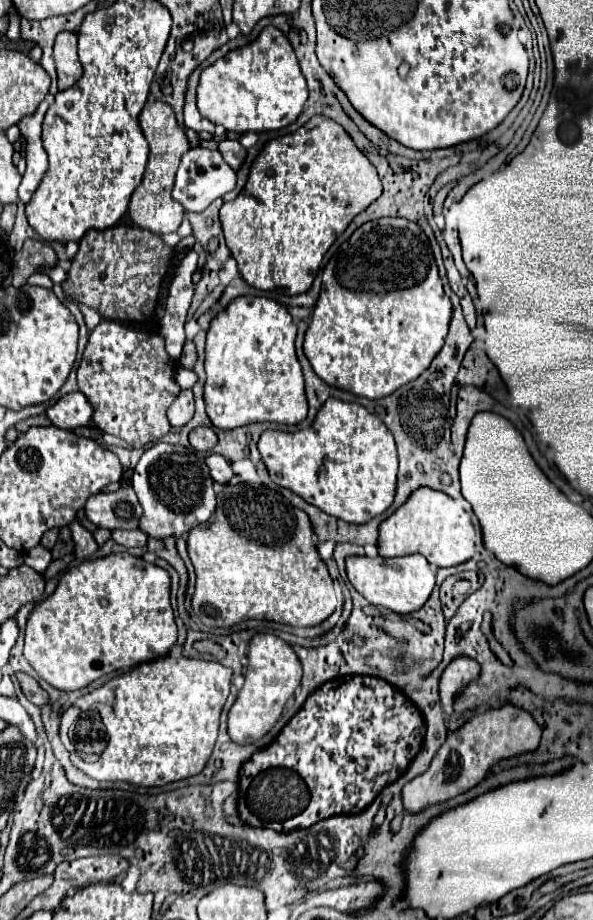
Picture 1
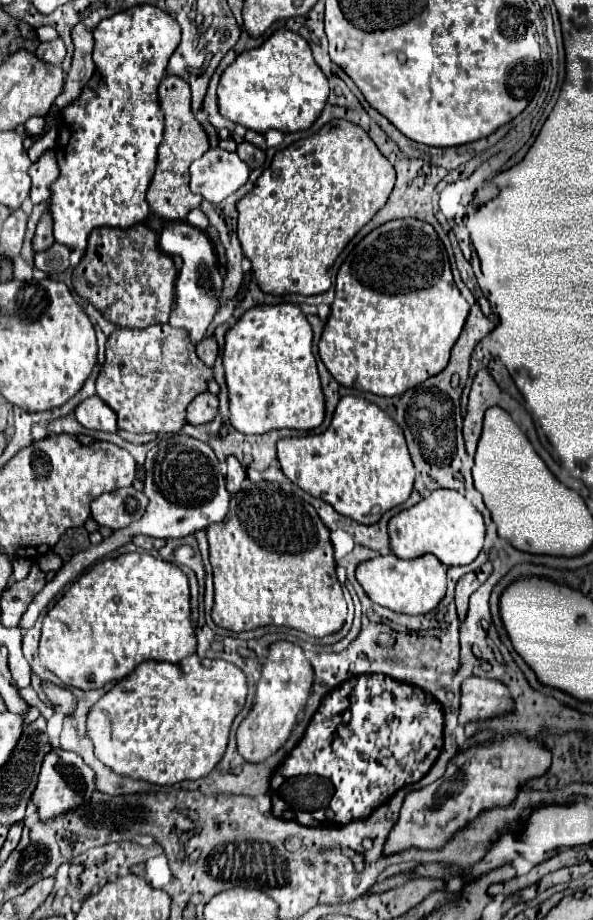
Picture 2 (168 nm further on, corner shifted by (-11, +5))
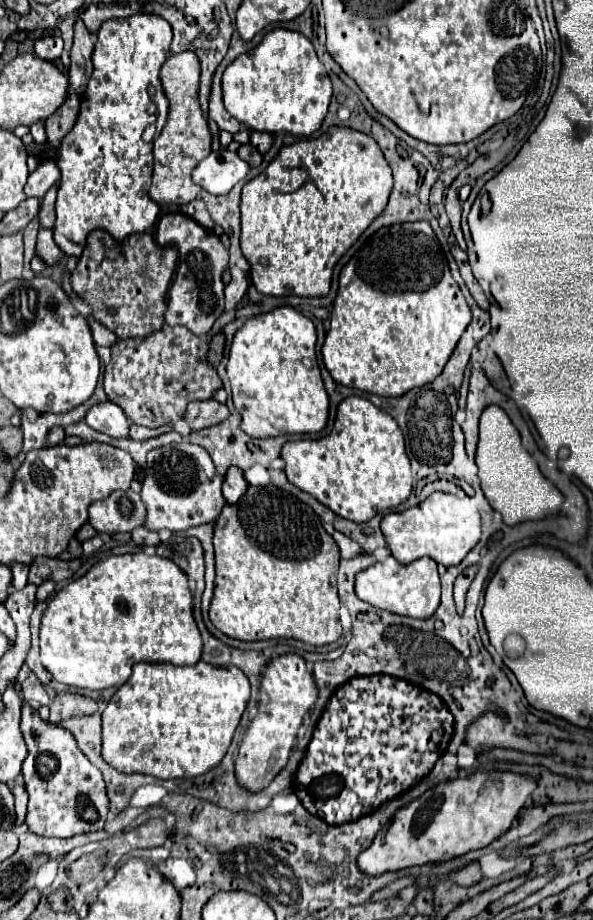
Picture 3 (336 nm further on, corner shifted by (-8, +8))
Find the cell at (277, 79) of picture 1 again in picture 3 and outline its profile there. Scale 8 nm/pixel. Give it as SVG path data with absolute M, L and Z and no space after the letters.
M272 30L250 52L238 56L222 76L226 110L242 124L260 132L290 132L310 136L326 118L332 82L318 60L312 42L292 30Z

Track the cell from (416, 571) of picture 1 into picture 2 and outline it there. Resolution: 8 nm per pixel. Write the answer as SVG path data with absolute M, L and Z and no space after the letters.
M389 553L385 557L379 555L375 559L363 561L357 567L357 581L377 605L407 615L421 615L433 611L443 599L447 589L445 565L431 553L425 553L415 559L399 559L397 555Z

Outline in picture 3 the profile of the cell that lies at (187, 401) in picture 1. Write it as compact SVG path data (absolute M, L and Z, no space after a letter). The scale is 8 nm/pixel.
M206 400L206 402L192 402L186 410L184 420L188 422L190 430L196 432L202 428L218 426L228 416L230 416L230 410L226 408L226 404L220 404L216 400Z

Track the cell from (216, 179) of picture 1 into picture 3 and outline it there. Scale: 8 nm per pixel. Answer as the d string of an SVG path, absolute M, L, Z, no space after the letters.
M218 150L204 158L192 172L192 180L210 194L228 194L248 174L250 166L236 152Z

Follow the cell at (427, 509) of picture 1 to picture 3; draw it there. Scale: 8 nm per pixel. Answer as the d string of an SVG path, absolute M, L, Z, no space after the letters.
M434 492L414 508L386 514L382 518L382 534L398 562L410 564L422 556L428 556L448 568L460 564L474 548L474 540L480 538L480 514L472 512L472 506L452 494Z

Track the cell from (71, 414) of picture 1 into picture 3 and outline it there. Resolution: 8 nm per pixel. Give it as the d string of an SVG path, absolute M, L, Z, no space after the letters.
M102 402L92 406L84 422L102 434L108 434L114 438L128 438L130 420L122 412L122 408L114 402Z

